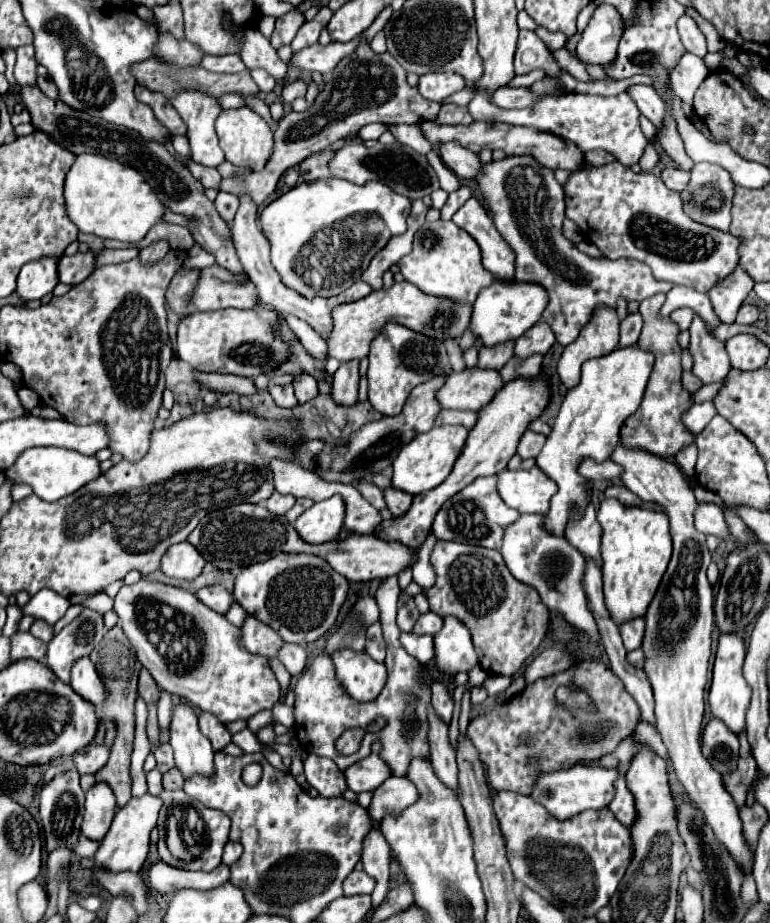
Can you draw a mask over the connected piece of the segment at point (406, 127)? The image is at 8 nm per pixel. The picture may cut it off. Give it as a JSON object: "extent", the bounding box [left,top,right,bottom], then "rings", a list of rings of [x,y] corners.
{"extent":[389,124,433,154],"rings":[[[393,124],[389,126],[389,132],[395,136],[399,144],[415,148],[421,154],[427,154],[433,148],[433,144],[425,138],[425,134],[421,134],[419,124]]]}

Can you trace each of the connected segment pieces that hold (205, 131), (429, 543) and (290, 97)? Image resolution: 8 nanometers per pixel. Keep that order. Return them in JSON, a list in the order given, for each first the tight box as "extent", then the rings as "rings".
[{"extent":[171,92,225,166],"rings":[[[181,92],[171,100],[187,126],[187,140],[191,146],[191,160],[203,166],[219,166],[225,154],[219,148],[215,134],[215,118],[221,108],[213,96],[203,92]]]},{"extent":[413,534,437,590],"rings":[[[431,534],[425,540],[425,544],[419,548],[419,560],[413,566],[413,580],[417,584],[421,584],[423,590],[427,590],[427,586],[431,586],[435,582],[435,572],[433,572],[433,568],[429,564],[429,556],[431,556],[435,544],[437,544],[437,538]]]},{"extent":[281,80,307,104],"rings":[[[295,80],[295,82],[289,82],[285,88],[283,88],[283,94],[281,94],[281,100],[283,104],[291,104],[295,98],[303,98],[307,94],[307,82],[305,80]]]}]

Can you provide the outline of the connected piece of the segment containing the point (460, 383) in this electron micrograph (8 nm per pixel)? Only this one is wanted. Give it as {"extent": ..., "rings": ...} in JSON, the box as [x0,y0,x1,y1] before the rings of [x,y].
{"extent":[437,368,503,412],"rings":[[[465,368],[463,372],[451,372],[445,386],[439,390],[437,400],[443,408],[479,412],[481,406],[491,402],[495,392],[503,386],[499,370]]]}

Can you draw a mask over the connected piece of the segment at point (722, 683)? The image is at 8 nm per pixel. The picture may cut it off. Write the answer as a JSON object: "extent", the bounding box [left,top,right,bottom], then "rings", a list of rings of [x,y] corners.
{"extent":[709,634,751,734],"rings":[[[721,634],[717,656],[715,656],[715,666],[713,666],[713,680],[711,680],[711,688],[709,688],[709,706],[711,706],[713,716],[723,720],[733,734],[741,734],[747,730],[745,714],[749,708],[751,688],[747,686],[743,672],[741,672],[743,660],[745,660],[743,638],[737,634]]]}

